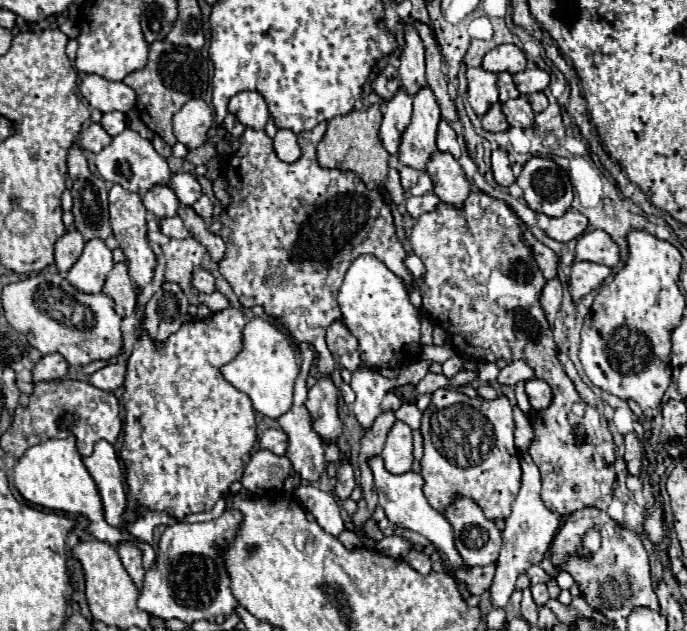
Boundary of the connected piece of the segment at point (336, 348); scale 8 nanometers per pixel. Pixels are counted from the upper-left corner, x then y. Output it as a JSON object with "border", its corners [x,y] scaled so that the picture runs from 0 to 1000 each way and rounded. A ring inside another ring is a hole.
{"border":[[[486,510],[477,520],[475,542],[477,542],[477,552],[480,552],[486,571],[498,583],[504,583],[509,590],[518,590],[521,583],[533,580],[530,571],[524,567],[524,555],[521,555],[518,536],[509,529],[509,523],[498,510]]]}

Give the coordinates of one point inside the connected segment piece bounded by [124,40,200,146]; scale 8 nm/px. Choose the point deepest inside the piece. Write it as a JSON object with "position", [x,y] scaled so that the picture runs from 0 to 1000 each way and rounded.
{"position":[243,128]}

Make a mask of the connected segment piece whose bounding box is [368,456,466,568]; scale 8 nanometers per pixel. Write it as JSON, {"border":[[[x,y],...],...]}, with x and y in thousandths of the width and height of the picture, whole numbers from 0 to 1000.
{"border":[[[539,723],[536,726],[536,739],[541,745],[544,754],[544,773],[553,786],[553,802],[562,811],[562,821],[571,834],[582,834],[582,837],[594,837],[600,843],[608,843],[614,849],[620,849],[635,868],[643,868],[649,875],[649,881],[655,884],[655,891],[661,894],[661,900],[678,900],[670,897],[670,878],[664,878],[661,868],[661,846],[658,846],[658,834],[652,830],[652,824],[635,811],[629,802],[623,802],[617,783],[614,783],[614,770],[617,761],[608,748],[591,748],[591,751],[568,751],[565,745],[559,745],[559,732],[553,723]]]}

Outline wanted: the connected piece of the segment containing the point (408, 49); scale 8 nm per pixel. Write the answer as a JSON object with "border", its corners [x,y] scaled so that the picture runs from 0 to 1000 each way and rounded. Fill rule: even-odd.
{"border":[[[600,38],[588,41],[588,60],[591,60],[591,73],[588,73],[585,89],[582,89],[579,114],[582,114],[588,146],[594,152],[606,152],[620,136],[620,124],[617,124],[617,70],[614,70],[614,63],[606,54]]]}

